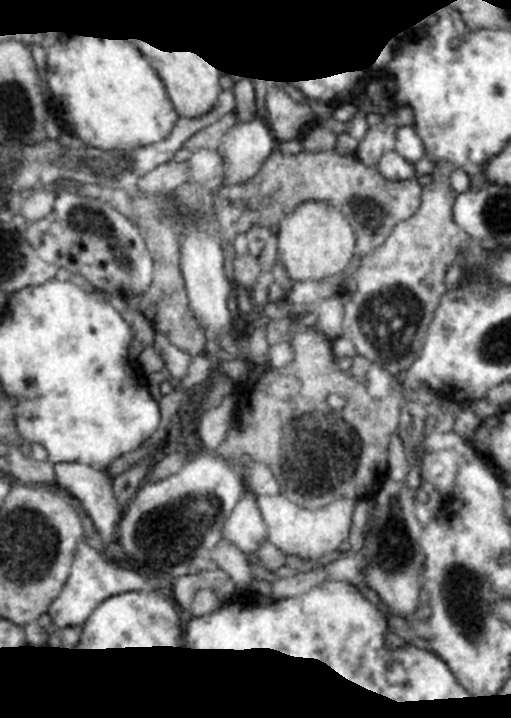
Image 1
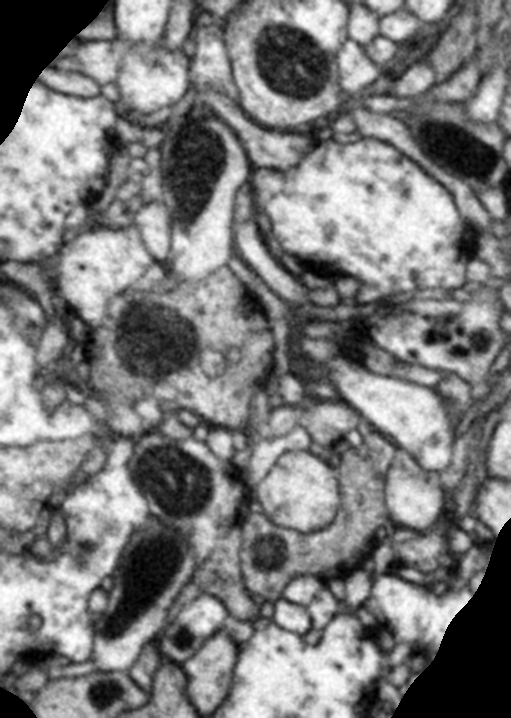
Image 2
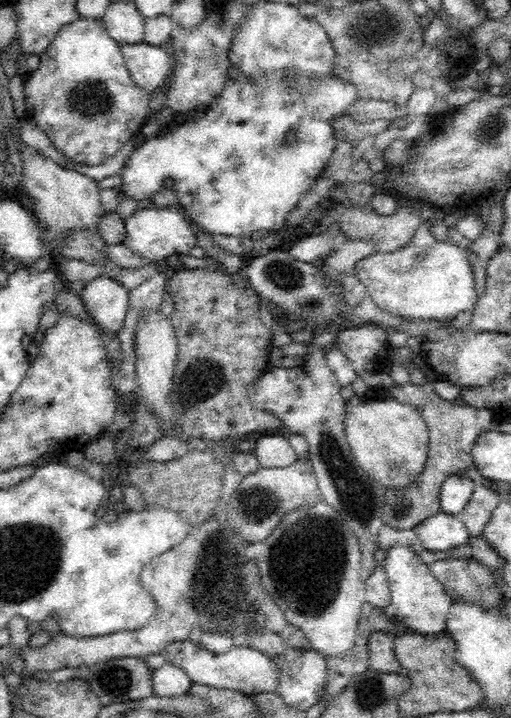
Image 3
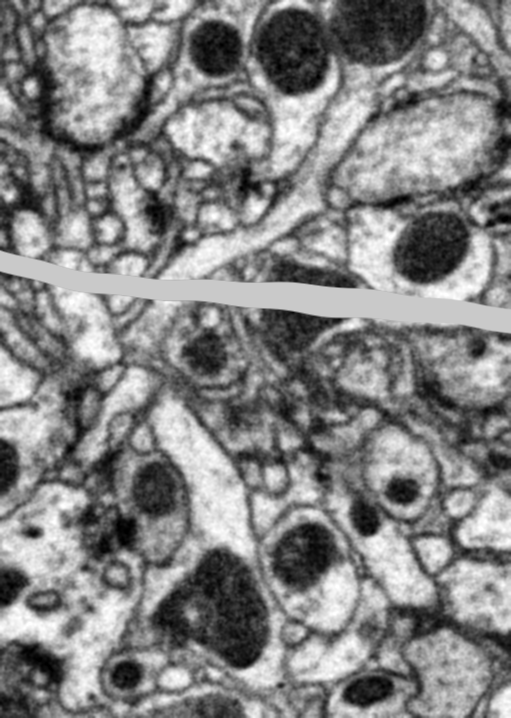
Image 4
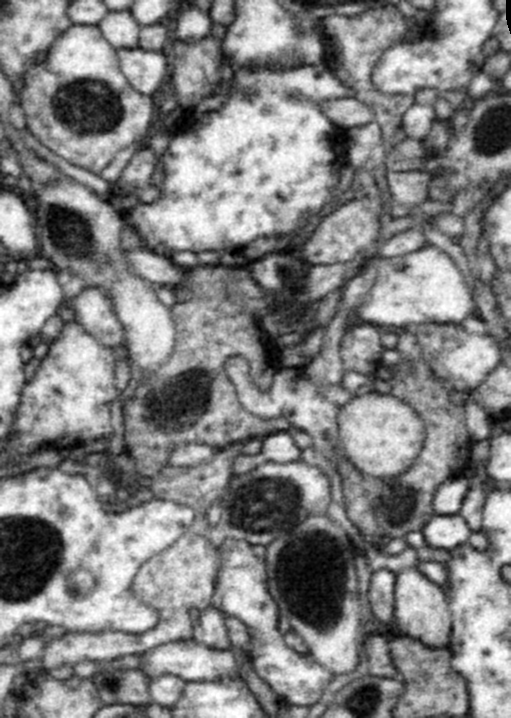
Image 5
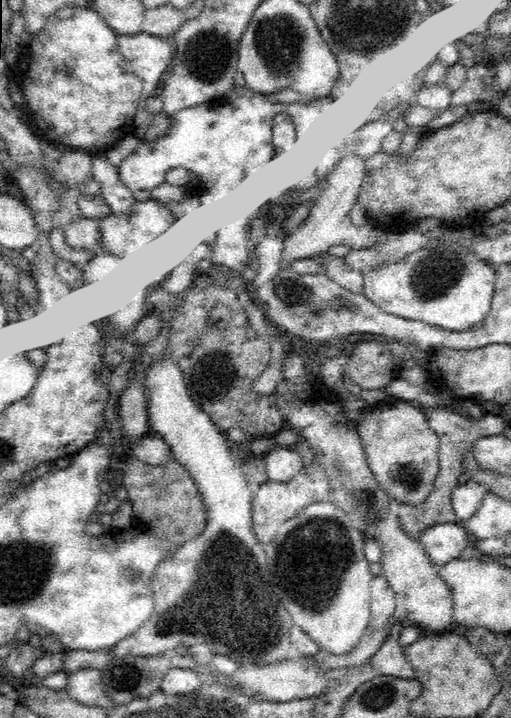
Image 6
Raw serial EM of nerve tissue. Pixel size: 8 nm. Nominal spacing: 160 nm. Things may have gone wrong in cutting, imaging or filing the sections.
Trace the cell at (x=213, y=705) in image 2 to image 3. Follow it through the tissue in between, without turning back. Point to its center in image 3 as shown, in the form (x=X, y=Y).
(x=419, y=600)

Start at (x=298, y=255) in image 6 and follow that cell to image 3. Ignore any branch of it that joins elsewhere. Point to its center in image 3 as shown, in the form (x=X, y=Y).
(x=391, y=233)

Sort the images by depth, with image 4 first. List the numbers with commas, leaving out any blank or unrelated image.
4, 6, 3, 5, 2, 1

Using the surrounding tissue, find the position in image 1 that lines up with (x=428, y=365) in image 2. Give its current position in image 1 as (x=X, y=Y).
(x=138, y=233)

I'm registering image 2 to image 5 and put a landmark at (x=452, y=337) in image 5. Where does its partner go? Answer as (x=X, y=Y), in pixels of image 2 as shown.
(x=418, y=472)

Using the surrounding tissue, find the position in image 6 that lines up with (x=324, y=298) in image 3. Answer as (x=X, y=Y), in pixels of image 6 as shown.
(x=333, y=311)

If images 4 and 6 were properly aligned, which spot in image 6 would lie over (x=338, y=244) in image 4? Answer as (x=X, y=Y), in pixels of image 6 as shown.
(x=347, y=269)

